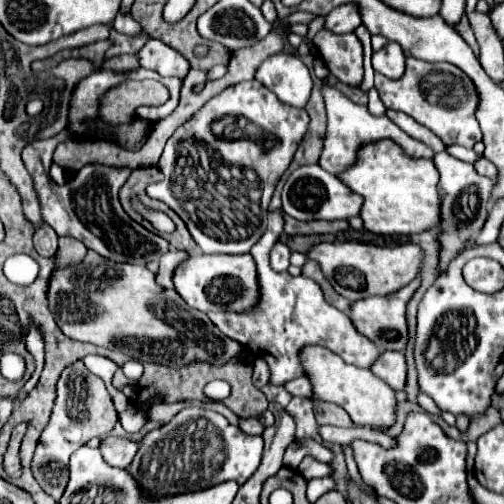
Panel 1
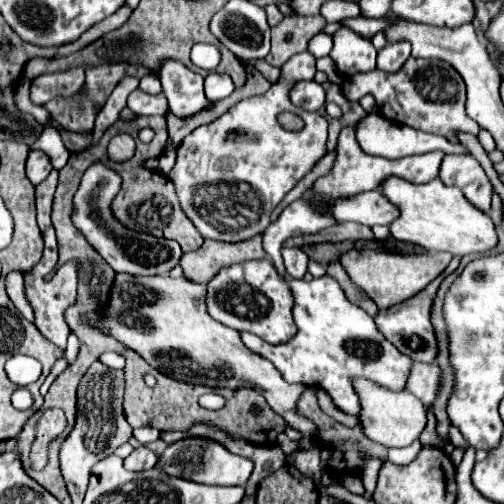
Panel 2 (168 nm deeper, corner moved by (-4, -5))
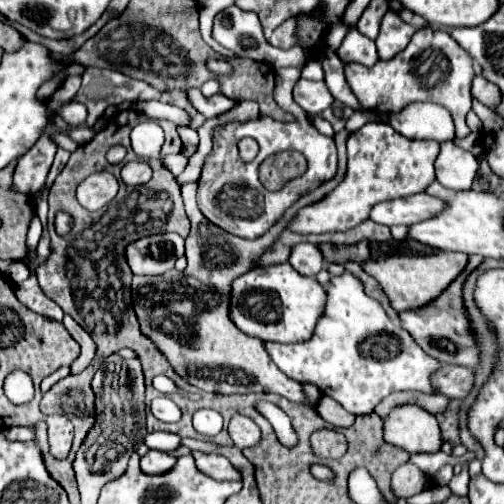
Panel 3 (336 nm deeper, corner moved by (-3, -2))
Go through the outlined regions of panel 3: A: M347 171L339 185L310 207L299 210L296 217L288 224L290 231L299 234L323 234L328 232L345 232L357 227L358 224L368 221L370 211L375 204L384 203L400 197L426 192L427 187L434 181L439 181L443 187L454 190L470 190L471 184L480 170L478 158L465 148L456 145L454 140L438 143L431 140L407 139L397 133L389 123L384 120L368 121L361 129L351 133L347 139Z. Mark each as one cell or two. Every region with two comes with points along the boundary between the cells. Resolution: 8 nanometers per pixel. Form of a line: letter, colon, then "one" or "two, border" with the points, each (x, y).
A: two, border (440, 143), (433, 164), (436, 179)

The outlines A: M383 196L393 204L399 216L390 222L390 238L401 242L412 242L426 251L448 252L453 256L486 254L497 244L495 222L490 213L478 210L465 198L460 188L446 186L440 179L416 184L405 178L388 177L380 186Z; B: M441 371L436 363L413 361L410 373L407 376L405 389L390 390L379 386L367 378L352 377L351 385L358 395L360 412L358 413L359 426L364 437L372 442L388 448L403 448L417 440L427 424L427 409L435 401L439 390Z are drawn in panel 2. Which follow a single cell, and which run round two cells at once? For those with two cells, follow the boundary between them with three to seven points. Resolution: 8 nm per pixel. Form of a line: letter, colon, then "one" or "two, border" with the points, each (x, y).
A: one
B: two, border (405, 390), (409, 391), (427, 408)

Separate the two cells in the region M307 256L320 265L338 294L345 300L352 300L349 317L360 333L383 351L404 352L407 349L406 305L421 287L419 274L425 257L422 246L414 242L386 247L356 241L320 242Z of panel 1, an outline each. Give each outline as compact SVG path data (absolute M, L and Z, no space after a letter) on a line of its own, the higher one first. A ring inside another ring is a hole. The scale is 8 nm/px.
M328 242L315 245L307 254L316 261L333 285L334 290L345 300L385 297L396 293L419 276L425 257L422 246L409 242L398 246L376 246L361 242Z
M421 276L414 278L408 285L402 287L396 293L391 293L385 297L375 296L366 299L354 299L351 301L351 312L354 325L360 333L368 337L370 341L379 346L383 351L401 351L407 349L408 345L408 323L406 323L406 305L411 302L417 289L421 287Z

